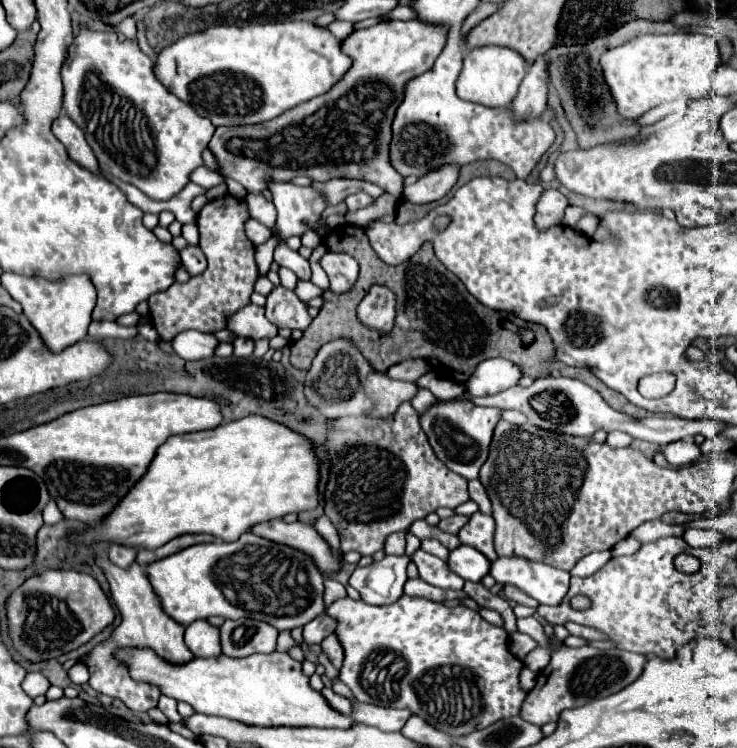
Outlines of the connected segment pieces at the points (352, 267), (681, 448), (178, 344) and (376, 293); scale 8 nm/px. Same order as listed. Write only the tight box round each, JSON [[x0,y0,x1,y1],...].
[[319,252,359,292],[661,440,701,466],[171,330,219,360],[357,286,395,334]]

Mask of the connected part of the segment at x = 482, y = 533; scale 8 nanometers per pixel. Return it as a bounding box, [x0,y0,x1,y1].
[459,512,497,560]

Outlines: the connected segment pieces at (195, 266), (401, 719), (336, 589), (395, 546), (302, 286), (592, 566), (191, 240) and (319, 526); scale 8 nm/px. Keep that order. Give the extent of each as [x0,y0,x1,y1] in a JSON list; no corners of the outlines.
[[181,246,205,276],[353,704,413,732],[325,578,347,606],[385,532,407,556],[295,280,323,302],[571,552,611,576],[181,223,199,245],[315,516,339,550]]

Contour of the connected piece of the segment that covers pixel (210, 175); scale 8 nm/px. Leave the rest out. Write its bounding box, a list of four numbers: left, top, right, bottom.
[189,166,223,188]

